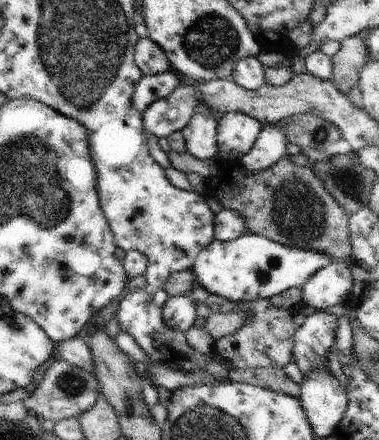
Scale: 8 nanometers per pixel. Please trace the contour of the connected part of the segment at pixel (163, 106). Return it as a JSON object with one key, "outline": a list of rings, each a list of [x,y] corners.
{"outline":[[[196,83],[194,86],[177,85],[166,97],[160,98],[153,102],[153,104],[150,104],[142,112],[143,126],[147,132],[155,135],[157,138],[168,138],[170,134],[182,131],[199,108],[199,94],[196,88],[198,84]]]}

